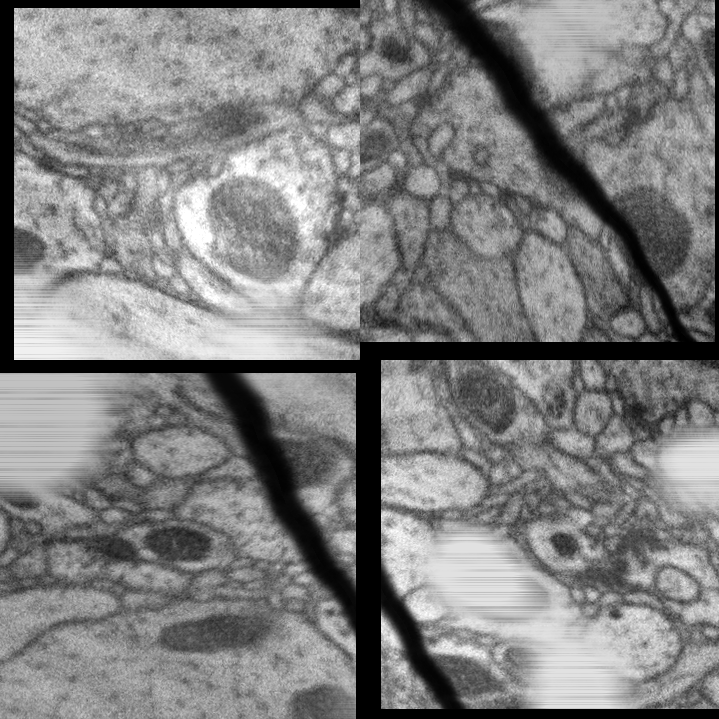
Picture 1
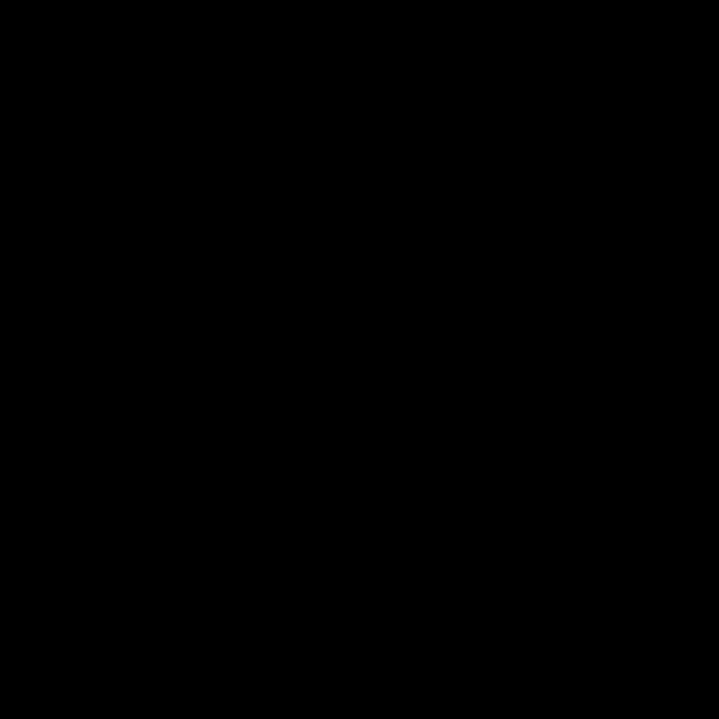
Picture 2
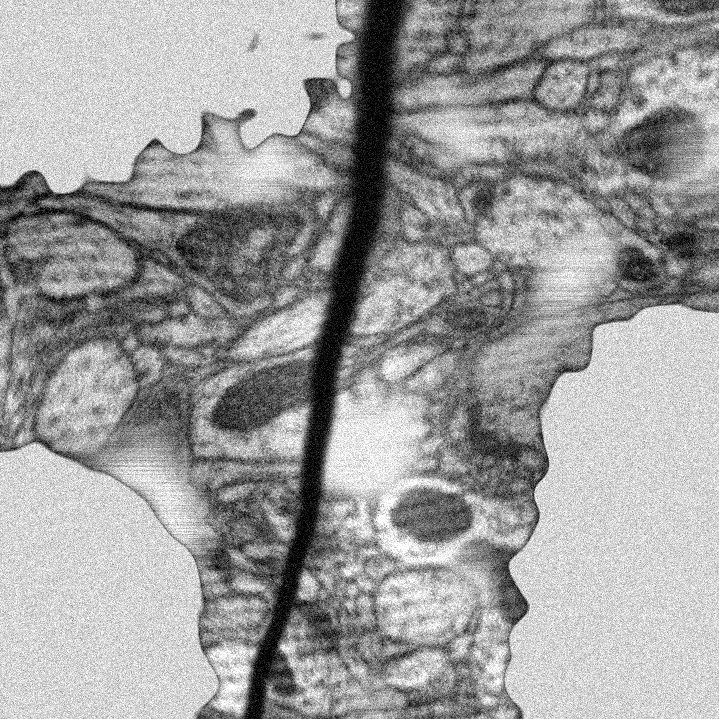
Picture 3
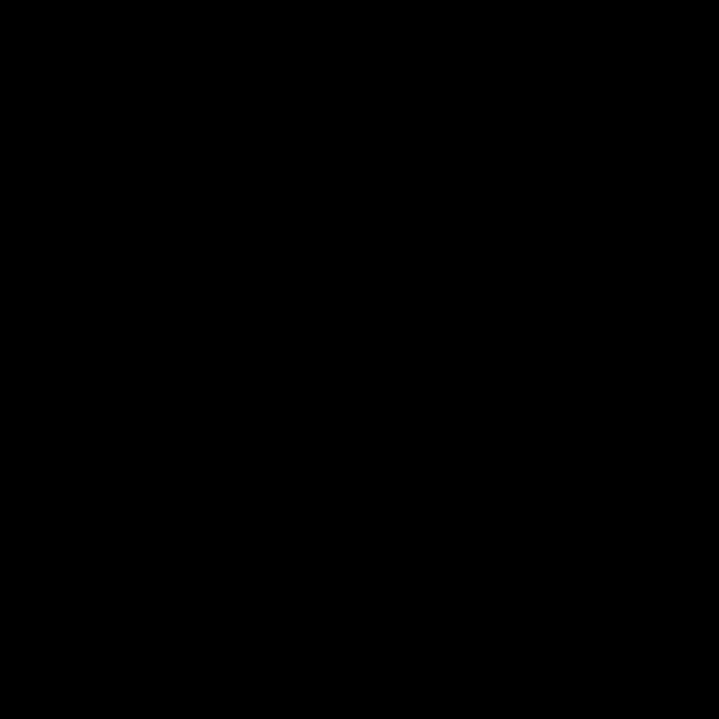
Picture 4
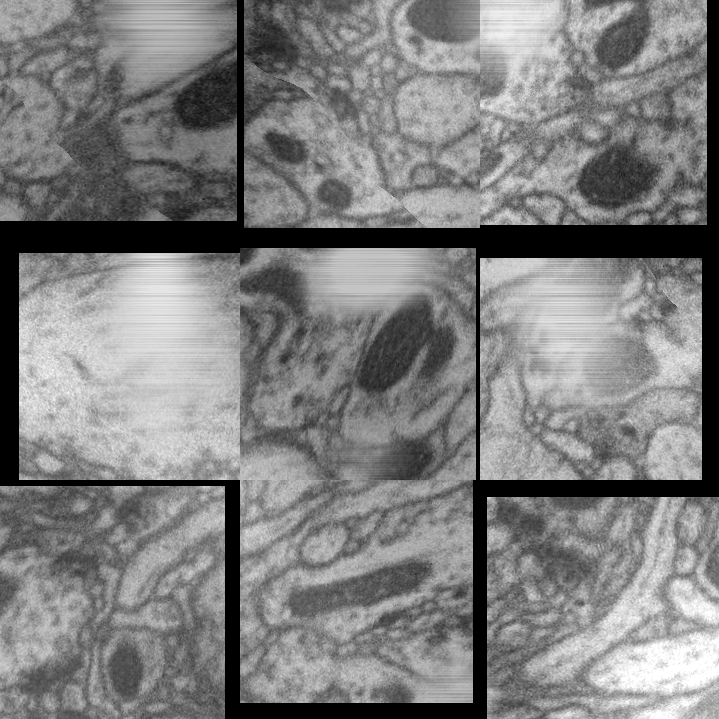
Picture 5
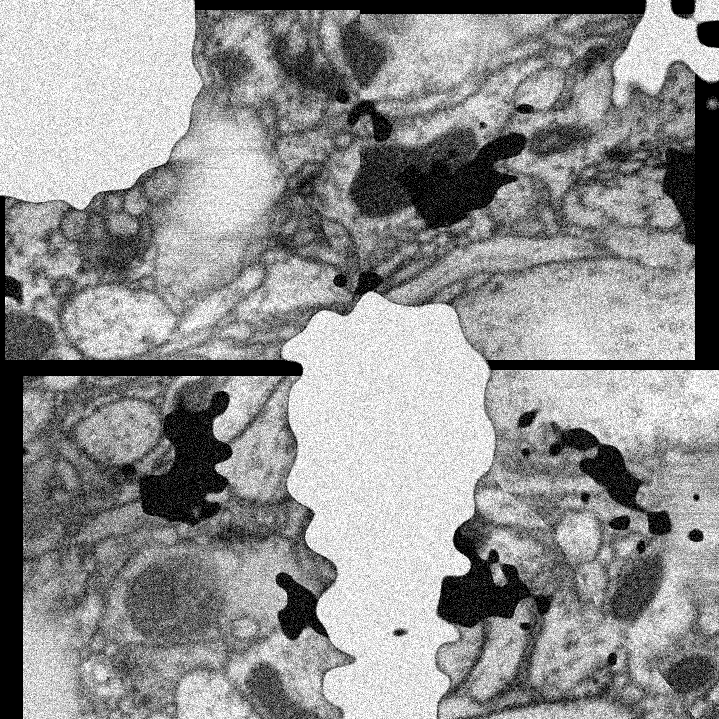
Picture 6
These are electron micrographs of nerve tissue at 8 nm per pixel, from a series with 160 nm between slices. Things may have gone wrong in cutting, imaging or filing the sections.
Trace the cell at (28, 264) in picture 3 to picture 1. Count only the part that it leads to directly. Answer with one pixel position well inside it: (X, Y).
(629, 639)

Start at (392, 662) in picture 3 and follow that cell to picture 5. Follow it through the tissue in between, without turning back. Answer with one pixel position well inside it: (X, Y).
(478, 152)

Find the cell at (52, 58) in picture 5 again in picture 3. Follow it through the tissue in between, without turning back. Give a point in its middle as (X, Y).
(188, 332)

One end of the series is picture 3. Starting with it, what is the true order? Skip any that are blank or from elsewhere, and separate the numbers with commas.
3, 5, 6, 1

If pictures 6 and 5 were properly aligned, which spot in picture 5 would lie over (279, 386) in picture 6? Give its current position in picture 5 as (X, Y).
(205, 64)

